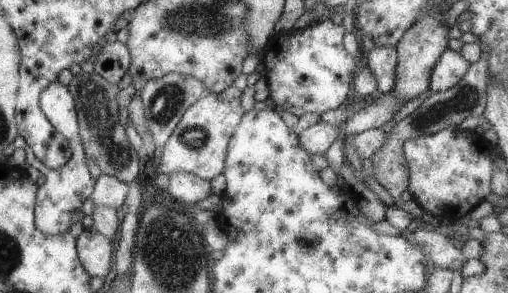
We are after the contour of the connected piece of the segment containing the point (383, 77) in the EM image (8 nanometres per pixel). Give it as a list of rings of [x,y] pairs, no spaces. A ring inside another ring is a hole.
[[[374,46],[369,53],[359,54],[361,62],[366,63],[377,81],[376,94],[392,92],[395,84],[397,53],[390,46]]]

